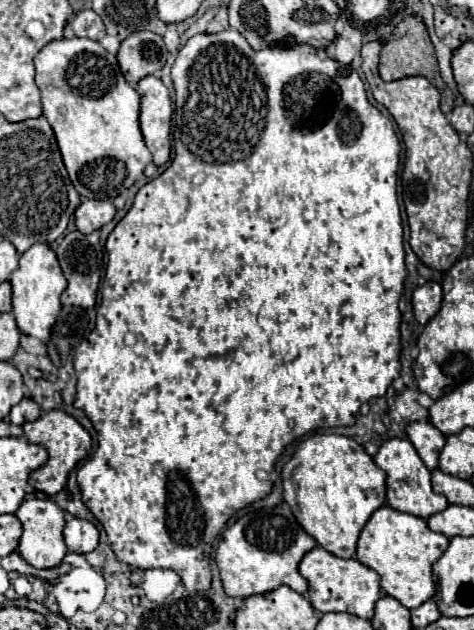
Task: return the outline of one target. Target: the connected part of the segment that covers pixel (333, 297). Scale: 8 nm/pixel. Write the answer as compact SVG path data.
M226 28L216 34L196 34L192 36L184 48L178 52L178 58L172 66L172 80L176 88L176 116L174 116L174 160L172 164L154 180L150 180L146 186L142 186L134 198L132 208L128 214L116 224L112 234L106 240L108 250L108 268L102 282L102 304L98 308L96 328L90 332L86 340L80 342L80 346L74 350L74 370L78 376L78 392L74 406L84 410L86 416L92 420L96 434L98 434L98 448L96 454L78 470L78 486L82 492L84 506L96 516L96 520L104 526L110 546L114 554L140 570L148 568L172 568L180 578L186 590L200 592L210 588L210 550L212 542L218 536L218 532L226 526L226 522L232 518L234 512L240 508L264 498L272 490L270 472L274 468L276 458L286 448L286 444L292 444L294 440L302 438L308 432L314 432L318 428L334 428L334 426L352 426L356 420L356 414L360 406L372 398L380 398L386 394L392 380L398 378L400 362L398 362L398 350L400 350L400 310L398 300L404 290L404 278L406 278L406 266L404 266L404 230L402 230L402 218L400 218L400 206L396 196L396 180L398 180L398 166L400 166L400 142L396 138L396 132L392 128L392 122L388 116L384 116L378 108L374 108L368 102L364 82L360 80L358 72L352 66L340 64L338 60L328 58L322 50L316 50L310 44L298 44L298 42L286 42L286 44L274 44L262 50L252 50L252 46L238 34L234 28Z

